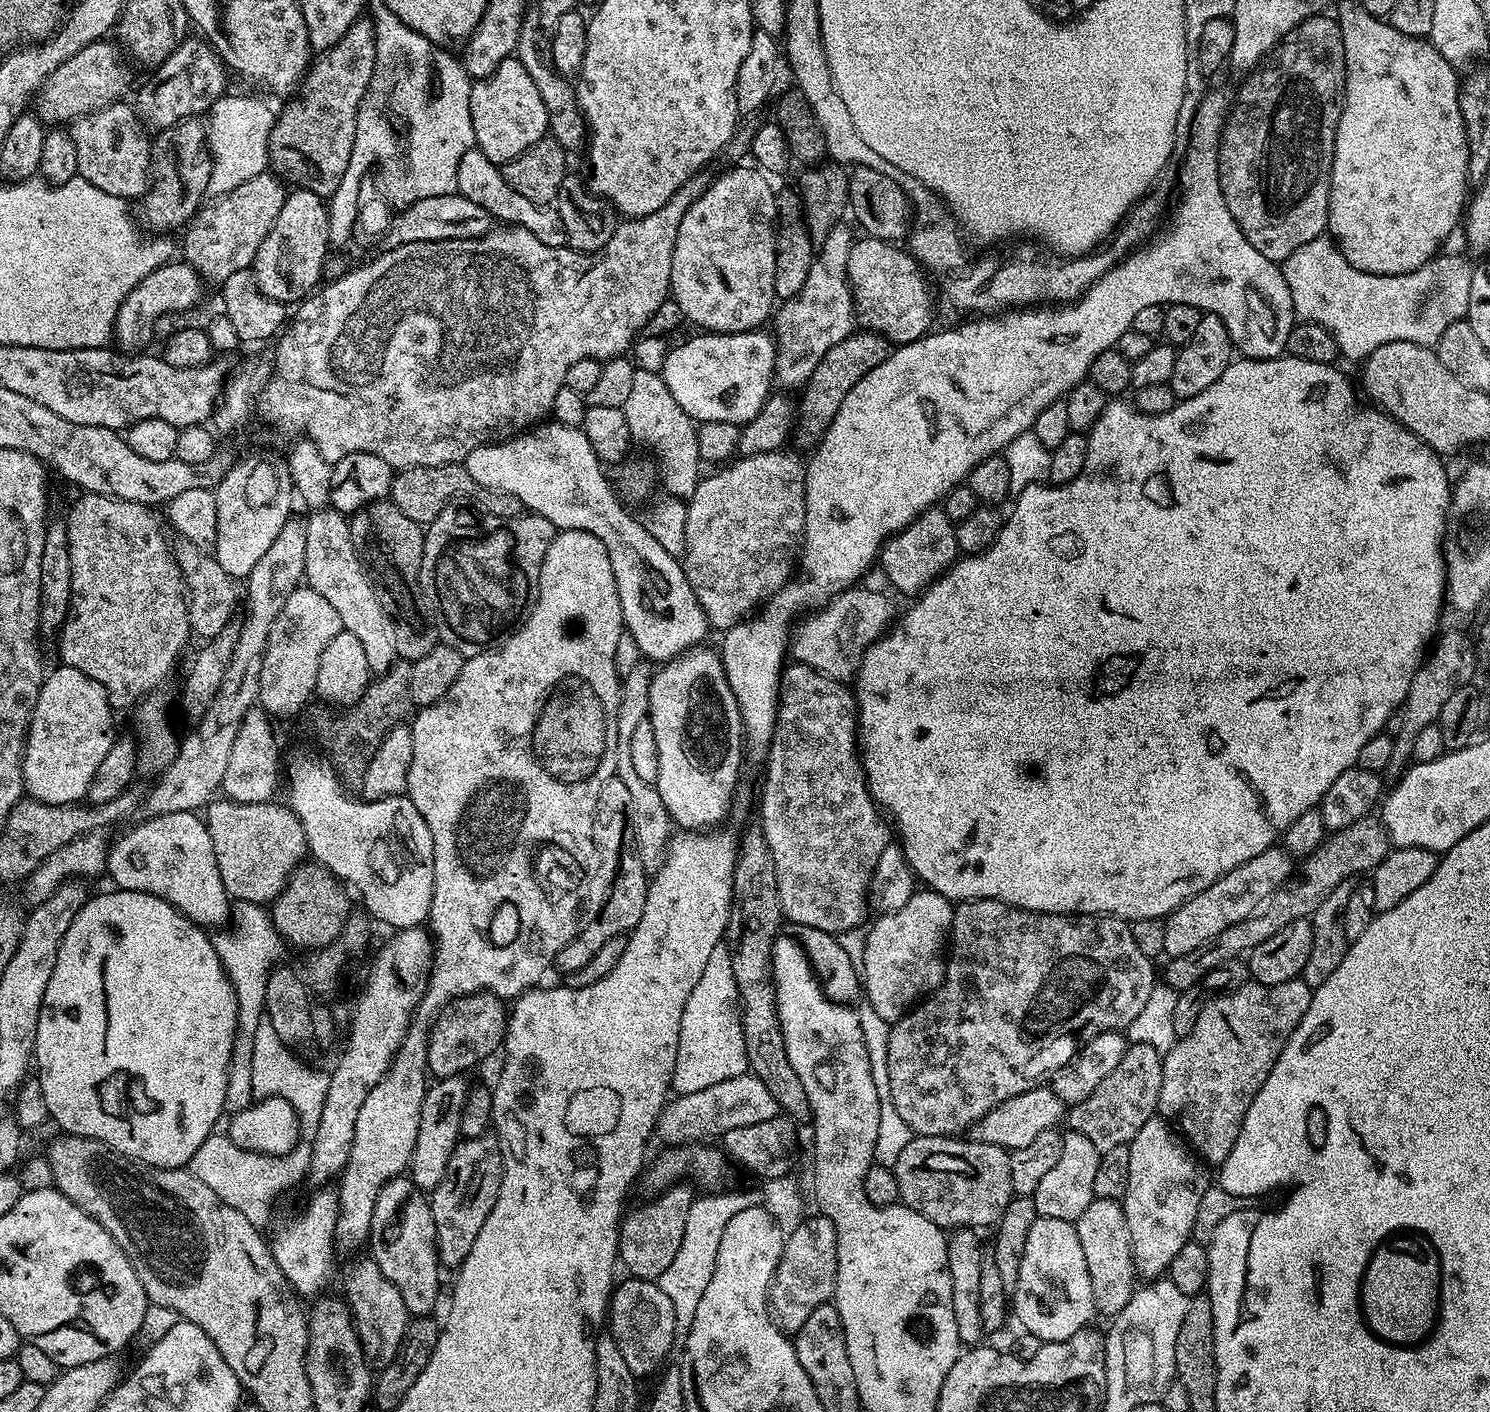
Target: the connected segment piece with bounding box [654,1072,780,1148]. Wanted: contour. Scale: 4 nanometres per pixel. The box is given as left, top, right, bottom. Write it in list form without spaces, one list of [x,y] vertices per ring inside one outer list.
[[[748,1072],[738,1078],[726,1079],[717,1085],[708,1086],[705,1090],[695,1091],[693,1094],[675,1095],[672,1099],[665,1103],[663,1110],[656,1117],[654,1133],[657,1141],[660,1140],[664,1146],[670,1148],[696,1144],[712,1136],[720,1138],[741,1126],[769,1121],[780,1112],[766,1086]]]

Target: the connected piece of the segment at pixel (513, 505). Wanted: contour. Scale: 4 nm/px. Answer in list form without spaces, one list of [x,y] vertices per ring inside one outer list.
[[[463,463],[443,464],[442,466],[414,466],[413,468],[401,468],[392,477],[392,490],[390,499],[393,504],[406,514],[406,518],[414,518],[422,526],[432,523],[433,518],[441,510],[453,503],[455,496],[465,496],[476,504],[481,504],[483,511],[490,516],[519,516],[522,505],[514,494],[496,492],[493,488],[482,486],[470,478],[470,474],[464,468]]]

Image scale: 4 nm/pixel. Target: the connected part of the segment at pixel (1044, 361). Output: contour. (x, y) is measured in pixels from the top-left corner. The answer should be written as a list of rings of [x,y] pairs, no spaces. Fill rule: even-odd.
[[[1205,98],[1205,100],[1203,100],[1203,102],[1200,103],[1200,109],[1195,114],[1195,122],[1193,124],[1192,135],[1190,137],[1190,143],[1192,143],[1192,149],[1190,149],[1188,152],[1188,173],[1186,173],[1184,176],[1184,197],[1182,197],[1180,200],[1180,213],[1178,213],[1176,216],[1176,229],[1174,229],[1173,232],[1166,233],[1164,236],[1164,240],[1158,241],[1157,244],[1153,246],[1152,252],[1144,252],[1146,250],[1136,250],[1132,252],[1131,255],[1129,255],[1127,259],[1125,259],[1123,263],[1121,263],[1119,266],[1115,266],[1109,269],[1109,271],[1105,273],[1105,275],[1101,277],[1099,281],[1097,281],[1094,285],[1092,285],[1092,287],[1088,290],[1088,292],[1085,293],[1085,295],[1082,296],[1079,300],[1077,300],[1071,306],[1061,307],[1059,309],[1061,310],[1061,312],[1052,312],[1049,314],[1049,316],[1047,316],[1047,314],[1044,312],[1036,312],[1040,310],[1028,310],[1023,313],[1025,314],[1025,316],[1012,316],[1016,314],[1005,315],[1008,316],[1005,318],[1005,320],[996,320],[1000,318],[972,318],[969,319],[967,322],[957,323],[960,325],[958,325],[957,328],[953,330],[953,332],[933,331],[931,334],[925,334],[921,336],[919,340],[915,340],[914,342],[910,342],[909,344],[897,347],[895,350],[889,351],[888,357],[886,358],[886,362],[882,362],[882,366],[874,366],[874,370],[872,372],[868,372],[867,374],[865,374],[865,376],[861,378],[861,380],[859,380],[858,383],[854,385],[854,387],[852,387],[852,389],[850,390],[850,394],[846,398],[842,398],[842,406],[838,406],[838,414],[834,414],[834,422],[830,422],[830,426],[826,430],[826,434],[824,435],[823,438],[819,440],[814,451],[811,453],[811,456],[813,455],[812,461],[809,462],[808,460],[806,464],[806,469],[807,469],[807,476],[805,478],[806,510],[805,510],[804,529],[802,535],[802,554],[804,550],[805,570],[808,571],[810,575],[816,576],[816,580],[804,581],[804,580],[797,580],[797,578],[792,578],[788,580],[787,584],[784,587],[782,587],[782,589],[779,592],[775,593],[775,595],[773,595],[771,599],[767,601],[766,607],[768,607],[768,612],[762,613],[761,616],[753,615],[751,618],[744,618],[740,620],[740,622],[736,624],[735,627],[731,627],[727,629],[725,635],[728,637],[726,637],[724,640],[724,652],[722,651],[722,659],[724,661],[725,668],[728,669],[728,681],[730,682],[730,690],[736,693],[736,701],[738,702],[738,706],[740,707],[740,709],[742,709],[743,735],[747,737],[747,739],[748,736],[750,739],[752,739],[752,744],[754,747],[761,748],[761,750],[767,749],[769,747],[772,735],[774,734],[774,730],[776,729],[776,721],[778,719],[778,677],[781,675],[781,673],[783,673],[786,667],[786,640],[784,644],[784,628],[790,627],[789,629],[791,629],[793,627],[792,612],[805,611],[804,613],[807,613],[809,611],[809,609],[807,610],[808,604],[816,604],[815,606],[823,606],[827,604],[828,601],[831,600],[833,596],[840,595],[843,589],[851,588],[857,582],[863,581],[860,579],[863,578],[864,571],[866,571],[867,568],[871,566],[871,564],[874,564],[874,558],[879,557],[880,550],[882,547],[882,542],[887,540],[890,534],[895,534],[903,530],[904,526],[906,524],[909,524],[910,521],[912,521],[912,519],[919,516],[922,510],[927,510],[930,508],[937,507],[938,502],[943,501],[944,493],[949,492],[950,489],[953,488],[953,486],[961,483],[962,478],[967,477],[969,471],[973,468],[973,466],[975,466],[976,461],[985,460],[986,458],[990,458],[993,454],[999,453],[1001,451],[1002,446],[1007,446],[1007,444],[1009,444],[1010,442],[1014,442],[1014,438],[1018,434],[1022,434],[1026,430],[1031,429],[1032,421],[1038,418],[1038,414],[1042,410],[1046,410],[1046,406],[1048,404],[1052,404],[1056,399],[1063,397],[1065,395],[1066,390],[1071,390],[1075,388],[1077,384],[1081,383],[1082,374],[1087,373],[1088,365],[1094,362],[1094,358],[1098,354],[1102,354],[1105,348],[1113,347],[1114,342],[1120,336],[1120,334],[1122,332],[1128,331],[1129,327],[1134,322],[1134,314],[1138,314],[1140,311],[1142,311],[1142,306],[1154,306],[1155,304],[1160,304],[1161,302],[1182,302],[1186,306],[1194,306],[1195,308],[1199,308],[1201,310],[1207,310],[1209,313],[1211,313],[1211,315],[1221,317],[1223,319],[1224,325],[1226,326],[1226,330],[1232,333],[1233,349],[1238,350],[1239,355],[1244,358],[1275,358],[1281,355],[1282,350],[1287,349],[1288,333],[1292,331],[1294,325],[1297,323],[1298,317],[1296,311],[1294,310],[1294,306],[1292,305],[1291,299],[1288,295],[1288,283],[1286,282],[1286,278],[1283,276],[1281,269],[1279,267],[1272,268],[1273,261],[1271,259],[1266,258],[1265,253],[1263,251],[1258,250],[1256,245],[1248,243],[1247,238],[1245,238],[1245,236],[1242,236],[1240,234],[1240,227],[1238,226],[1238,222],[1234,222],[1232,220],[1232,215],[1230,214],[1230,206],[1226,206],[1224,204],[1224,195],[1222,194],[1222,186],[1220,185],[1220,181],[1218,179],[1218,165],[1216,163],[1216,154],[1218,151],[1218,133],[1220,129],[1223,128],[1224,126],[1225,115],[1226,115],[1226,104],[1223,104],[1223,102],[1220,100],[1212,100],[1212,98]]]

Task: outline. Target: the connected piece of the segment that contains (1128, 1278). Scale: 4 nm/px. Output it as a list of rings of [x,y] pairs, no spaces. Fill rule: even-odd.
[[[1093,1198],[1090,1206],[1082,1210],[1080,1217],[1074,1221],[1078,1243],[1082,1246],[1082,1255],[1086,1257],[1086,1270],[1090,1270],[1090,1290],[1094,1290],[1094,1306],[1102,1317],[1115,1318],[1130,1302],[1133,1292],[1138,1287],[1138,1273],[1136,1264],[1132,1261],[1132,1247],[1130,1246],[1130,1230],[1126,1226],[1124,1205],[1118,1200],[1098,1200]]]

